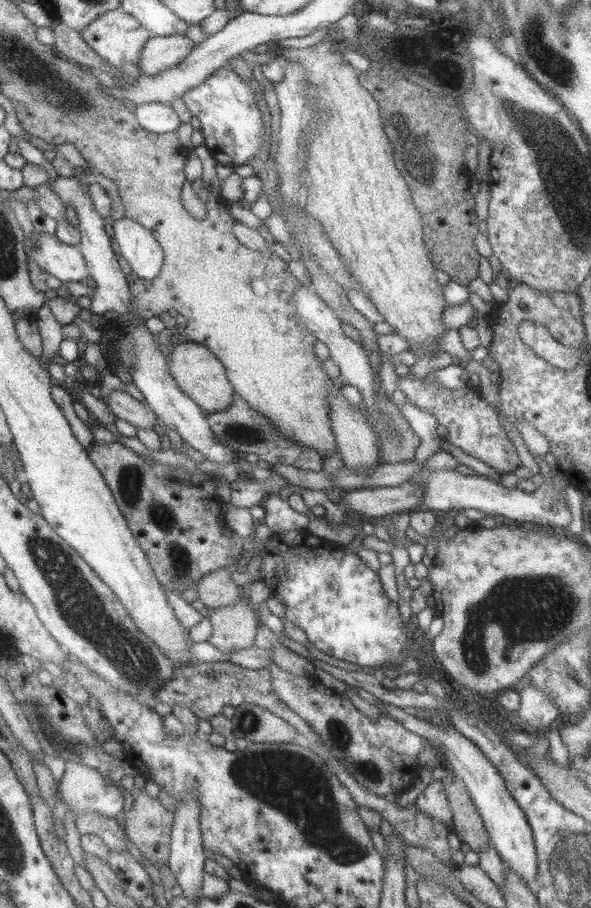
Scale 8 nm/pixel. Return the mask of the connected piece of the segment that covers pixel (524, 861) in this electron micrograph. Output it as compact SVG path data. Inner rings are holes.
M384 703L386 716L400 723L402 727L413 732L425 740L438 744L444 754L444 764L450 768L460 780L464 781L479 815L482 817L484 826L489 834L491 844L498 851L503 862L507 862L509 869L515 876L519 876L522 882L530 885L532 891L536 889L538 876L538 857L535 847L533 832L520 805L513 799L513 796L505 787L504 779L497 772L493 764L490 764L484 753L468 741L454 727L448 727L448 722L439 727L437 724L427 722L421 715L413 716L404 711L404 709Z

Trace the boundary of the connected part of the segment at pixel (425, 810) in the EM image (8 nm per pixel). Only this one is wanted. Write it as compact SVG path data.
M442 780L430 783L415 800L415 805L422 814L431 816L451 828L453 824L451 806Z

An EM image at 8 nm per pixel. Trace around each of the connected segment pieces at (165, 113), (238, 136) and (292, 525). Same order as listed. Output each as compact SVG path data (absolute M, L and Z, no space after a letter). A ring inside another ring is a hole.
M147 102L146 104L138 104L134 115L142 128L156 134L177 132L181 124L174 108L166 103Z
M228 67L219 68L202 84L181 97L192 117L200 120L205 146L218 163L230 166L249 164L263 147L266 135L262 120L264 114L258 108L259 98L253 86L236 71Z
M271 493L262 503L266 511L263 523L273 534L286 531L300 531L308 528L309 519L306 515L292 510L286 500L280 498L280 493Z

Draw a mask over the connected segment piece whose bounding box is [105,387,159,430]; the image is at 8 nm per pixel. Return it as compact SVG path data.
M123 387L112 390L105 402L107 402L116 419L122 418L138 429L150 430L159 424L159 418L152 407L148 403L132 397Z

